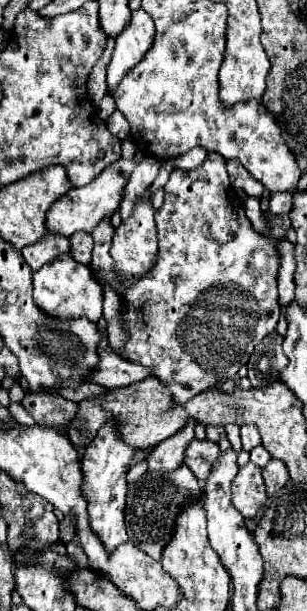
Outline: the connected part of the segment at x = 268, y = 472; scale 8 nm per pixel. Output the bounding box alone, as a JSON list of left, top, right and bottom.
[262,459,290,495]

